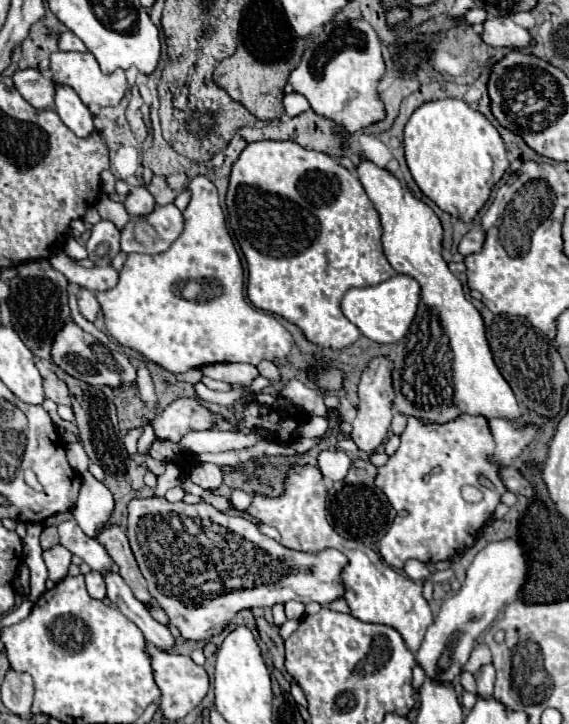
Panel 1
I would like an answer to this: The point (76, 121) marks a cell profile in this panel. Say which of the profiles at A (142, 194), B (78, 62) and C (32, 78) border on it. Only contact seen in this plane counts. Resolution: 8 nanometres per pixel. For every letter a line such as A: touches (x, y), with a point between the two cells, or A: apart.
A: apart
B: touches (75, 92)
C: touches (54, 96)

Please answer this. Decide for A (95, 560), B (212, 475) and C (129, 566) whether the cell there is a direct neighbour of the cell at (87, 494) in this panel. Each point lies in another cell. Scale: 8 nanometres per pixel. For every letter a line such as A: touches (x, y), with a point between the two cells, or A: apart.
A: touches (82, 529)
B: apart
C: touches (101, 529)

